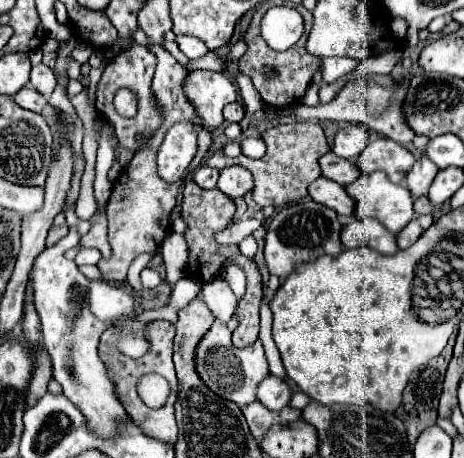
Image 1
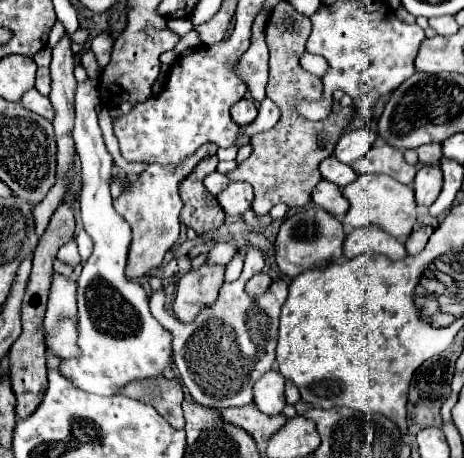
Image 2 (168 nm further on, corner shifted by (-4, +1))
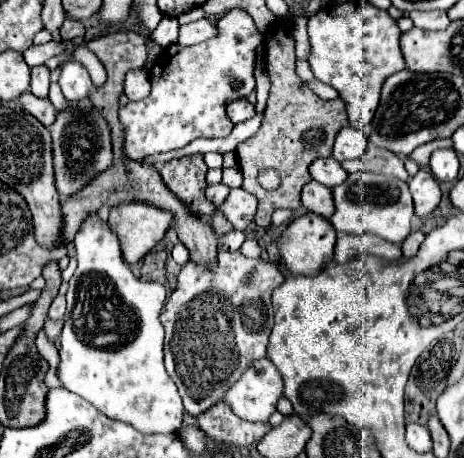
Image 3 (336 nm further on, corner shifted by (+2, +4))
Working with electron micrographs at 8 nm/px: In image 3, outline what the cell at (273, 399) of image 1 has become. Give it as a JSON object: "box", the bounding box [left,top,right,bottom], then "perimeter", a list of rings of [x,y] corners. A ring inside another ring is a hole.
{"box":[222,358,282,422],"perimeter":[[[268,358],[254,360],[250,368],[236,380],[222,402],[226,402],[232,412],[248,422],[266,422],[282,398],[282,378],[276,366]]]}

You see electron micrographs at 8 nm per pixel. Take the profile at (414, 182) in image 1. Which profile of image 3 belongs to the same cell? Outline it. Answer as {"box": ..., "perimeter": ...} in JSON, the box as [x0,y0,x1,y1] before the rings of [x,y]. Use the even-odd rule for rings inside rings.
{"box":[410,170,440,218],"perimeter":[[[420,170],[410,182],[410,192],[414,198],[414,210],[420,218],[430,218],[430,214],[440,204],[440,188],[434,176],[426,170]]]}

